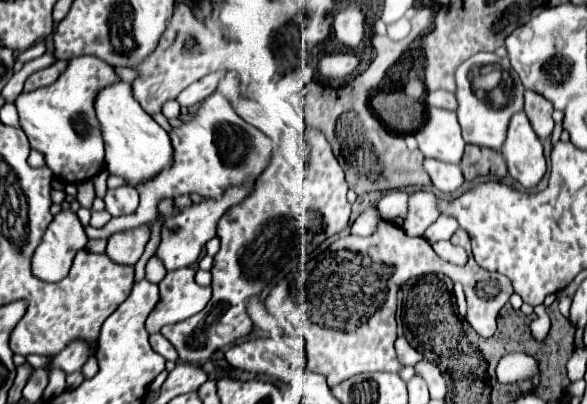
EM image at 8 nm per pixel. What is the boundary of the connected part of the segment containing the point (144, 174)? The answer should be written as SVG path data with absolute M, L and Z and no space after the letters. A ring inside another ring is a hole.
M122 81L118 85L106 87L104 93L98 93L96 115L102 125L106 169L110 175L118 175L128 181L128 185L138 187L140 183L150 181L170 169L174 163L174 147L170 143L170 137L134 99L130 83Z

